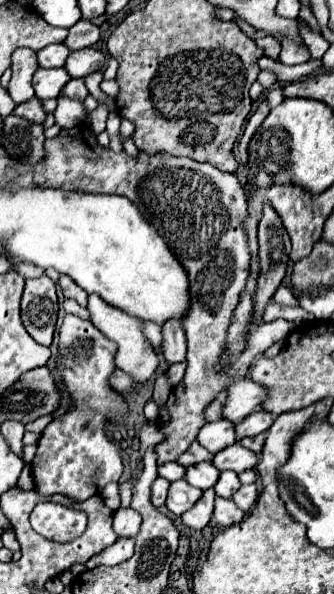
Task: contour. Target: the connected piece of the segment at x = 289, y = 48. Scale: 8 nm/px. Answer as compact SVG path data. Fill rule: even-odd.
M274 37L282 51L280 51L280 63L284 65L298 65L298 63L306 63L310 61L310 51L304 45L304 49L300 49L300 45L292 45L292 41L280 41L280 37Z

